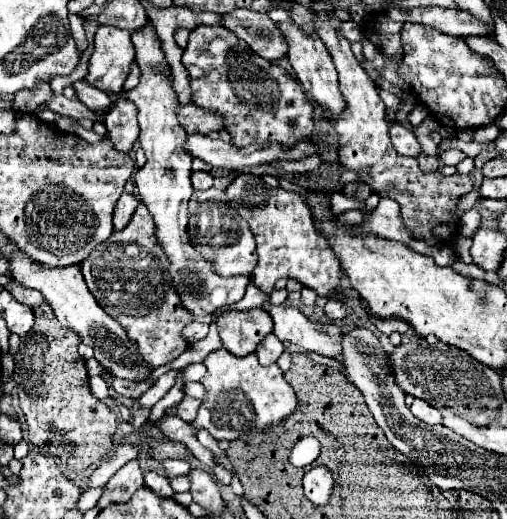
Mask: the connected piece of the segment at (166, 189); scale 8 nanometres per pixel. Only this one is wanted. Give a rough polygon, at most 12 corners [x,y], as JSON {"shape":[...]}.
{"shape":[[151,21],[131,33],[147,163],[137,197],[155,219],[173,285],[195,317],[243,299],[189,245],[191,155]]}

